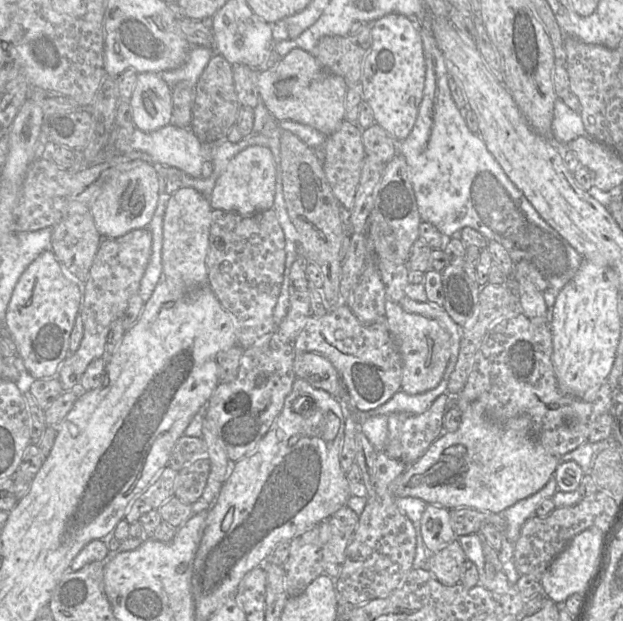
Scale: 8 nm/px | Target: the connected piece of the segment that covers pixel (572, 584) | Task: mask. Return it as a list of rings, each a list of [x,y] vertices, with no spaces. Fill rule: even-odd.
[[[596,527],[588,528],[576,535],[550,563],[541,578],[542,593],[556,604],[579,593],[586,585],[595,569],[602,531]]]

